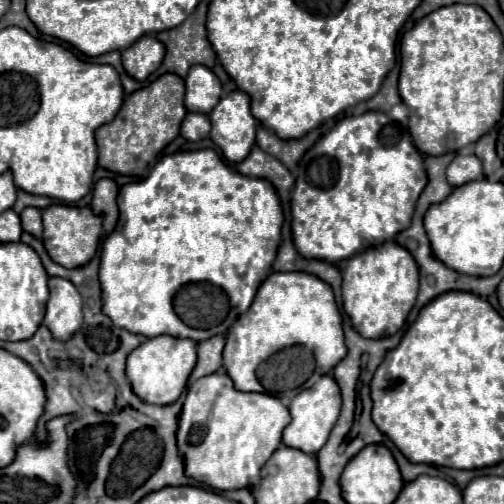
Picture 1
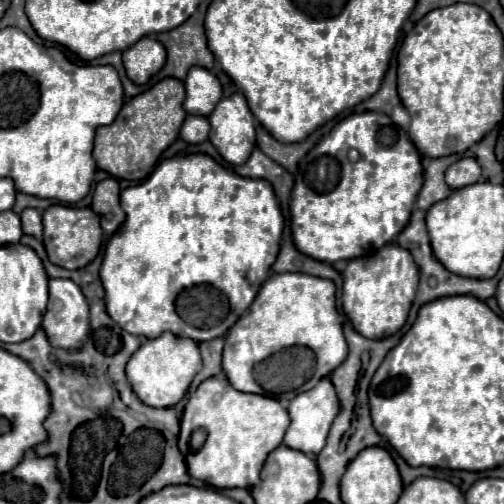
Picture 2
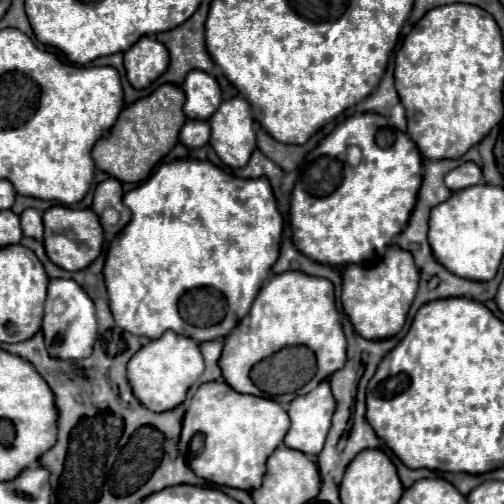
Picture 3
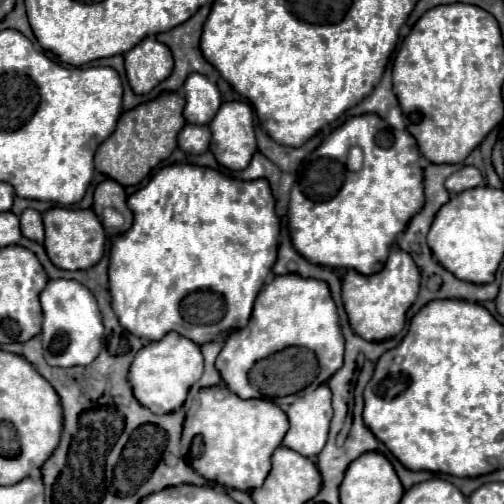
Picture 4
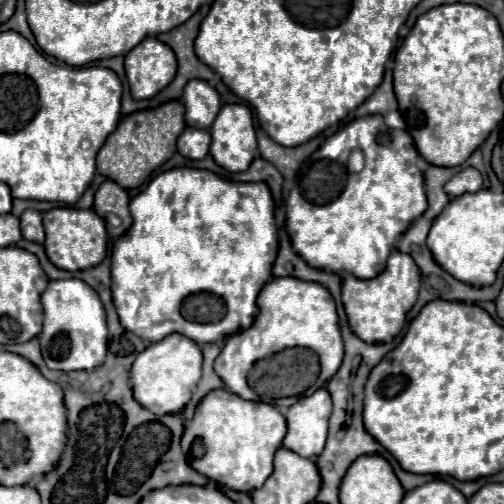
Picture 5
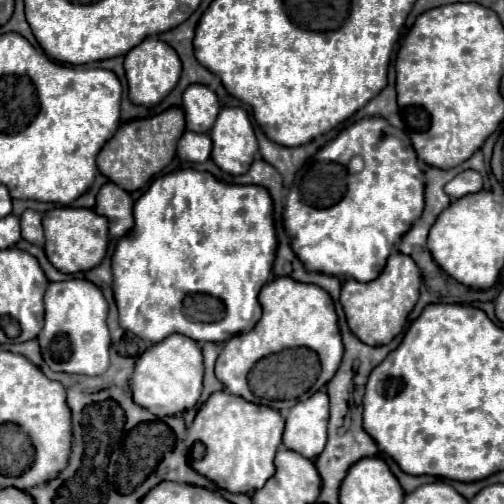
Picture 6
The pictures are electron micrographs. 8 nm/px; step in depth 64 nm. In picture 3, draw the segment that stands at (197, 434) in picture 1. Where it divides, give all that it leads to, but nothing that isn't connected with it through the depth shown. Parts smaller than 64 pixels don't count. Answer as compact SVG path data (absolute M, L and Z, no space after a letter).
M208 382L202 384L192 400L192 406L186 410L184 424L182 424L182 436L180 436L180 450L194 450L196 444L194 438L202 438L200 454L190 458L188 464L194 470L196 476L214 482L218 486L230 486L240 490L254 490L260 488L262 476L266 472L266 460L268 456L278 448L282 438L286 436L290 428L290 418L282 410L282 405L273 398L258 398L248 394L234 392L226 382Z

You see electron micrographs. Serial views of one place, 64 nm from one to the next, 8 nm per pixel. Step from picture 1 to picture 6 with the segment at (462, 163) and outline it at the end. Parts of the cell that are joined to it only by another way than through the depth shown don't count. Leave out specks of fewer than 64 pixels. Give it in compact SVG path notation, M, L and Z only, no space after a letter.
M464 170L456 178L452 178L444 190L452 200L458 200L460 196L466 196L472 192L480 192L482 190L482 176L476 170Z

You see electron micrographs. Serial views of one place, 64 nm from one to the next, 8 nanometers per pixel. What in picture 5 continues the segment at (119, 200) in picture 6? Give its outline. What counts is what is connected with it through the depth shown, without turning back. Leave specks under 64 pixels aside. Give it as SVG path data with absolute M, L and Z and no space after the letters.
M106 180L98 192L96 192L96 198L94 198L94 210L98 216L106 216L106 214L116 214L120 216L122 220L122 226L118 228L110 228L110 236L112 238L118 238L122 236L130 226L132 226L132 216L130 216L130 196L124 188L120 188L116 182L112 180Z

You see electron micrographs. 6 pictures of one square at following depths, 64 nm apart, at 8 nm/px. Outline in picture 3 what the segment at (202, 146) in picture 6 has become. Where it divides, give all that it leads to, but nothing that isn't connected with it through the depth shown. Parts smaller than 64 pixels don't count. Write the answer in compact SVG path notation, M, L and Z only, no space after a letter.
M188 120L184 124L184 128L180 130L180 142L194 150L194 148L202 148L204 144L208 144L210 140L210 128L208 122L200 122L200 120Z

